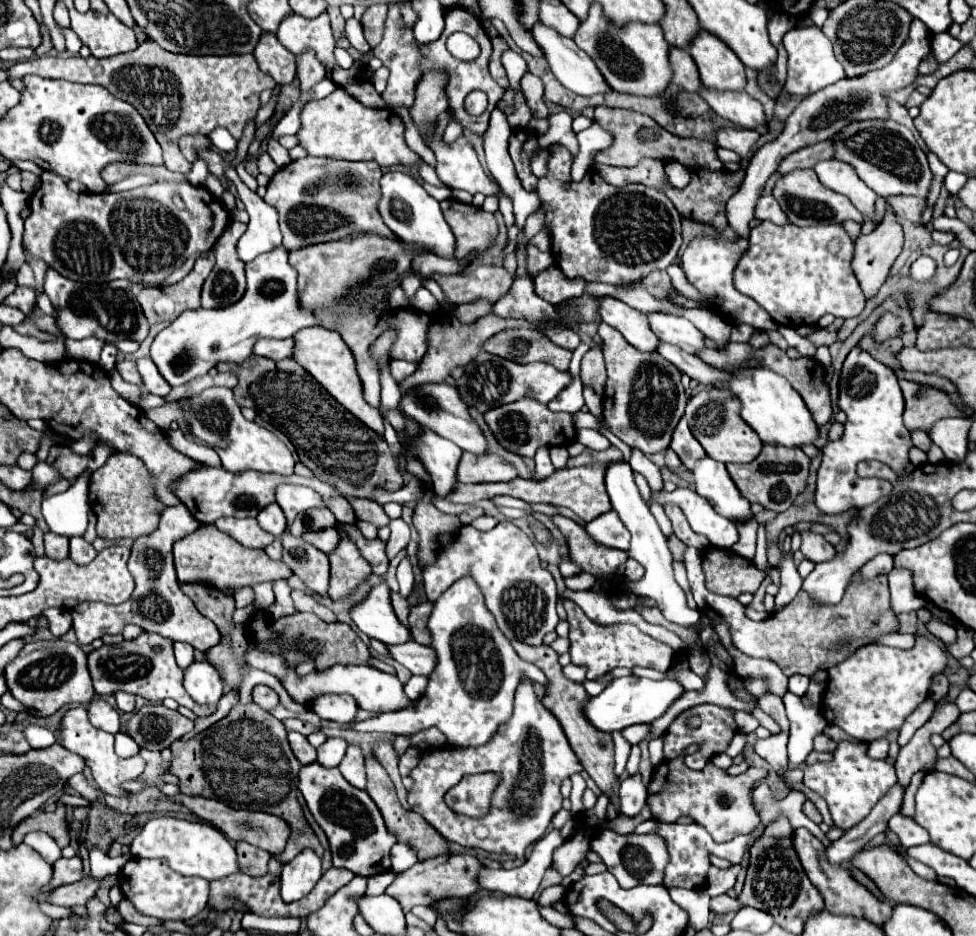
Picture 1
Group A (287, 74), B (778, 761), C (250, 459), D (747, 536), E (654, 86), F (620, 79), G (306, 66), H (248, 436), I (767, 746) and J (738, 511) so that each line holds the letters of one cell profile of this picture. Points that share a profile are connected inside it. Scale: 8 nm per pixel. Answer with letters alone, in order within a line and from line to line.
A
B I
C H
D
E F
G
J

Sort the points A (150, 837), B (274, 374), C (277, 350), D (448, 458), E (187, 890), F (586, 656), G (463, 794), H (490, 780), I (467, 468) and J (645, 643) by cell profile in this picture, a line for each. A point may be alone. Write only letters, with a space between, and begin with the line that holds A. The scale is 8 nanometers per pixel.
A
B
C
D
E
F J
G H
I

